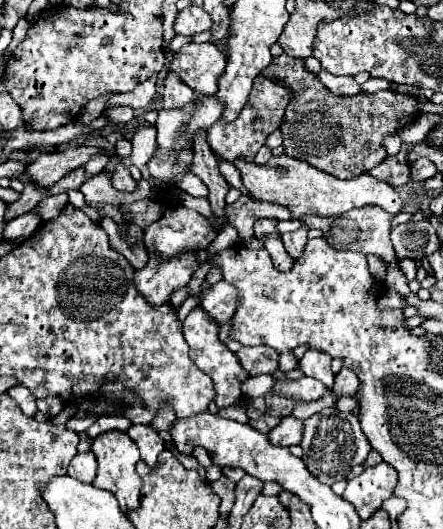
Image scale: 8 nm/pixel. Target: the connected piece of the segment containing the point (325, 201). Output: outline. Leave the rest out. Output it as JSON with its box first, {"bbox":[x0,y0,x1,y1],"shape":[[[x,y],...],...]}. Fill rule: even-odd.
{"bbox":[235,154,405,216],"shape":[[[287,154],[273,156],[273,166],[271,164],[247,162],[245,158],[237,158],[235,166],[239,168],[241,180],[243,180],[243,184],[249,190],[251,196],[255,196],[259,200],[283,204],[293,212],[293,216],[303,216],[303,214],[341,216],[341,214],[345,214],[353,208],[361,208],[361,206],[367,206],[367,204],[377,204],[383,210],[395,214],[405,206],[405,202],[399,198],[399,194],[393,186],[377,182],[369,174],[357,176],[357,182],[339,180],[339,178],[303,162],[303,160],[287,156]]]}

